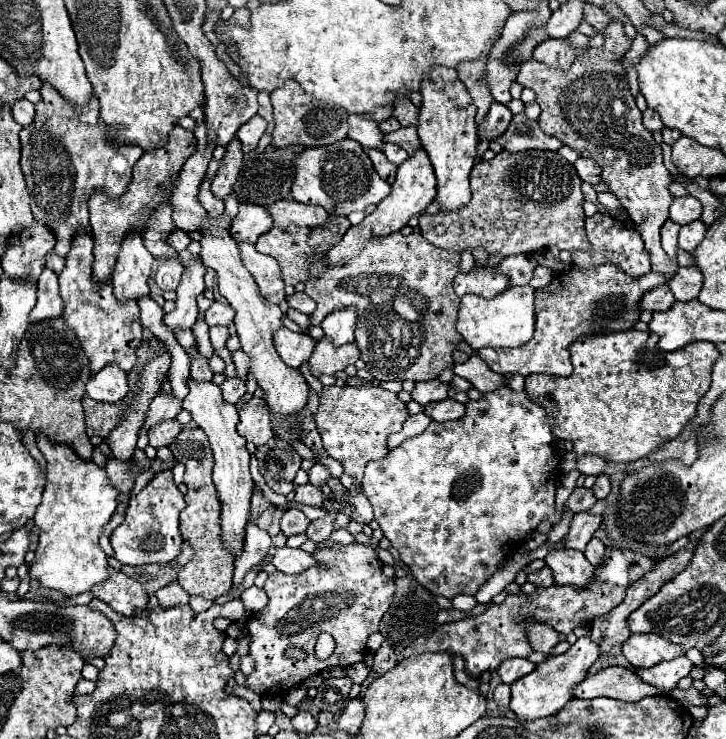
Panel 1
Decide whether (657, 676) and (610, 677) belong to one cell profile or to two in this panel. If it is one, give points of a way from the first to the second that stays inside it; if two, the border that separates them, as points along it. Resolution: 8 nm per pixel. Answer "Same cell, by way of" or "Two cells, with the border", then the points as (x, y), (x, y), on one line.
Two cells, with the border (636, 670), (638, 677), (641, 677), (641, 680), (643, 682), (646, 682), (647, 684), (654, 686), (658, 691), (660, 691), (660, 695)

